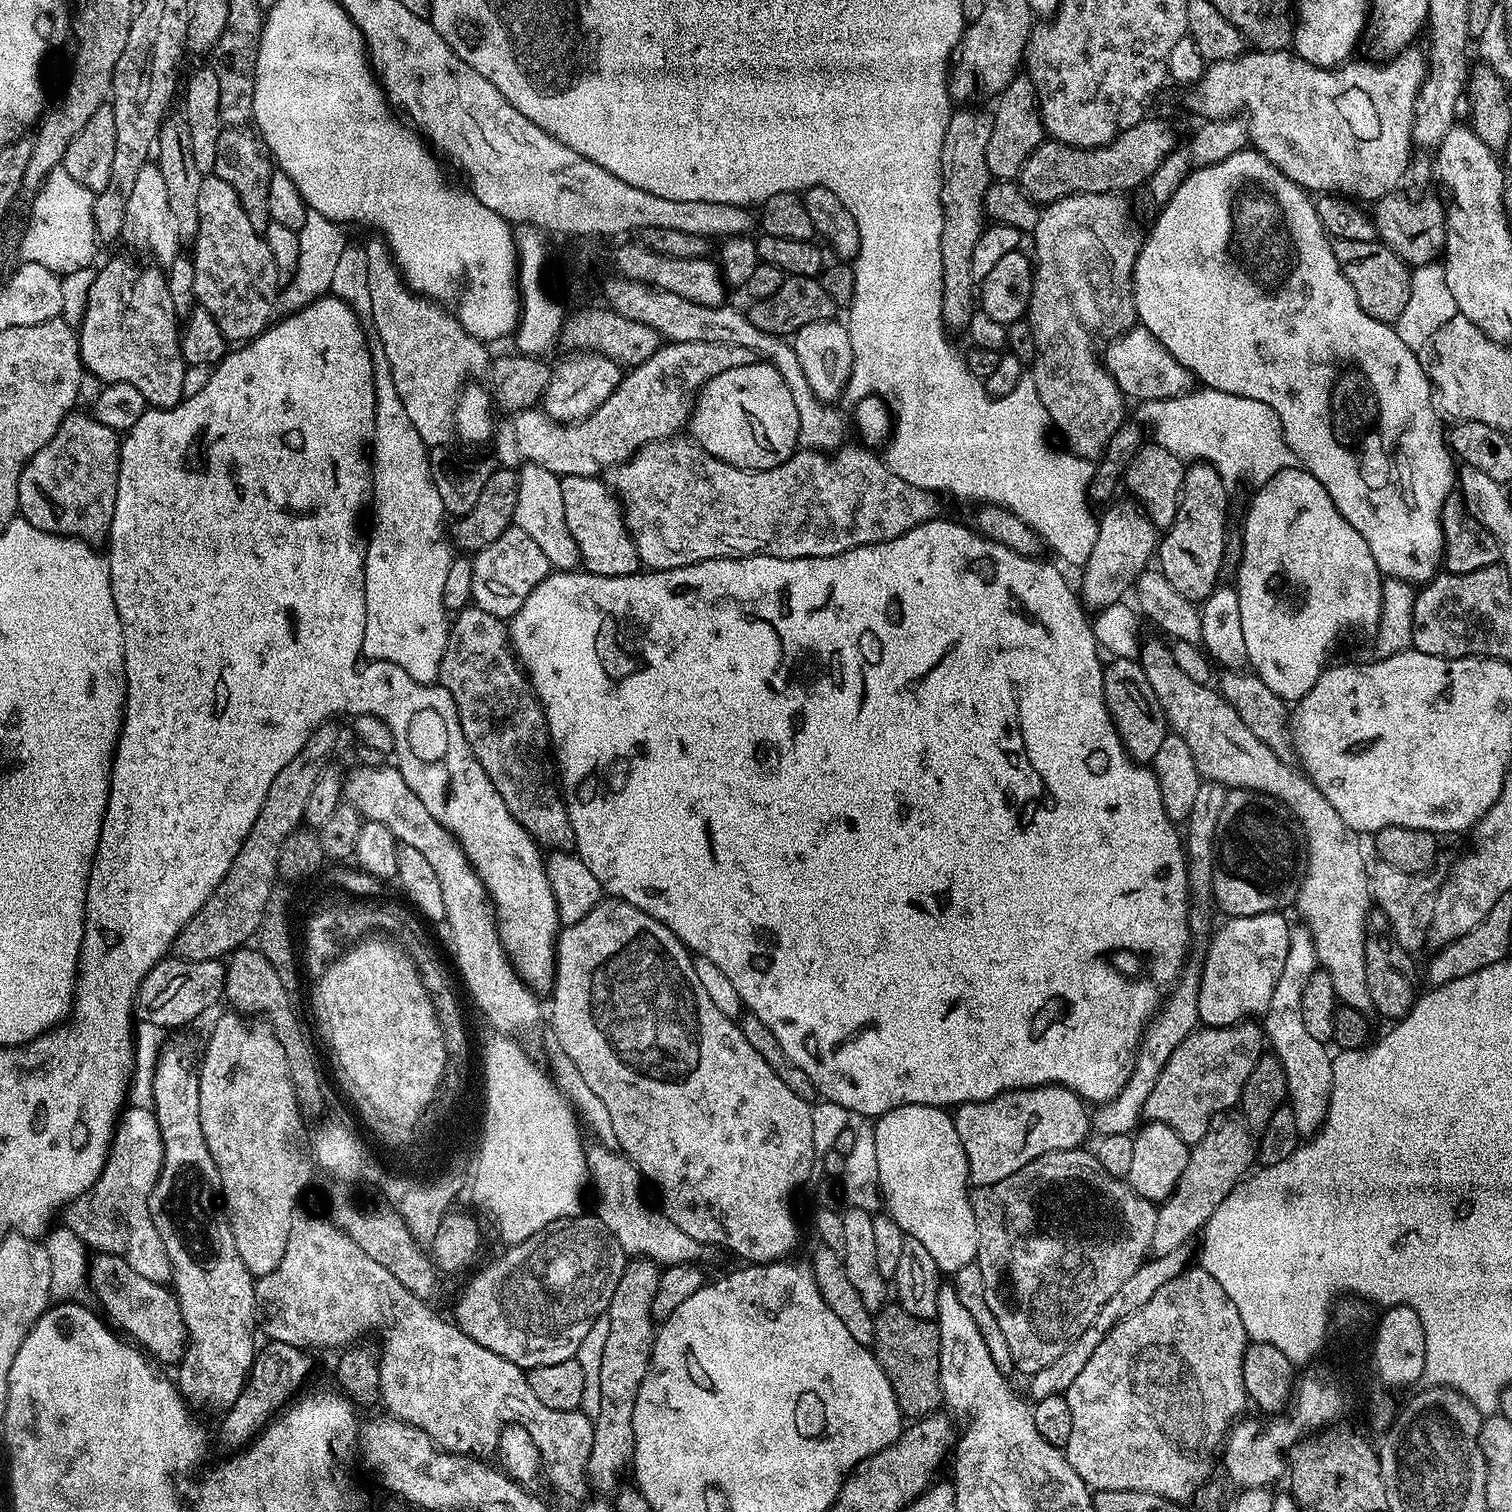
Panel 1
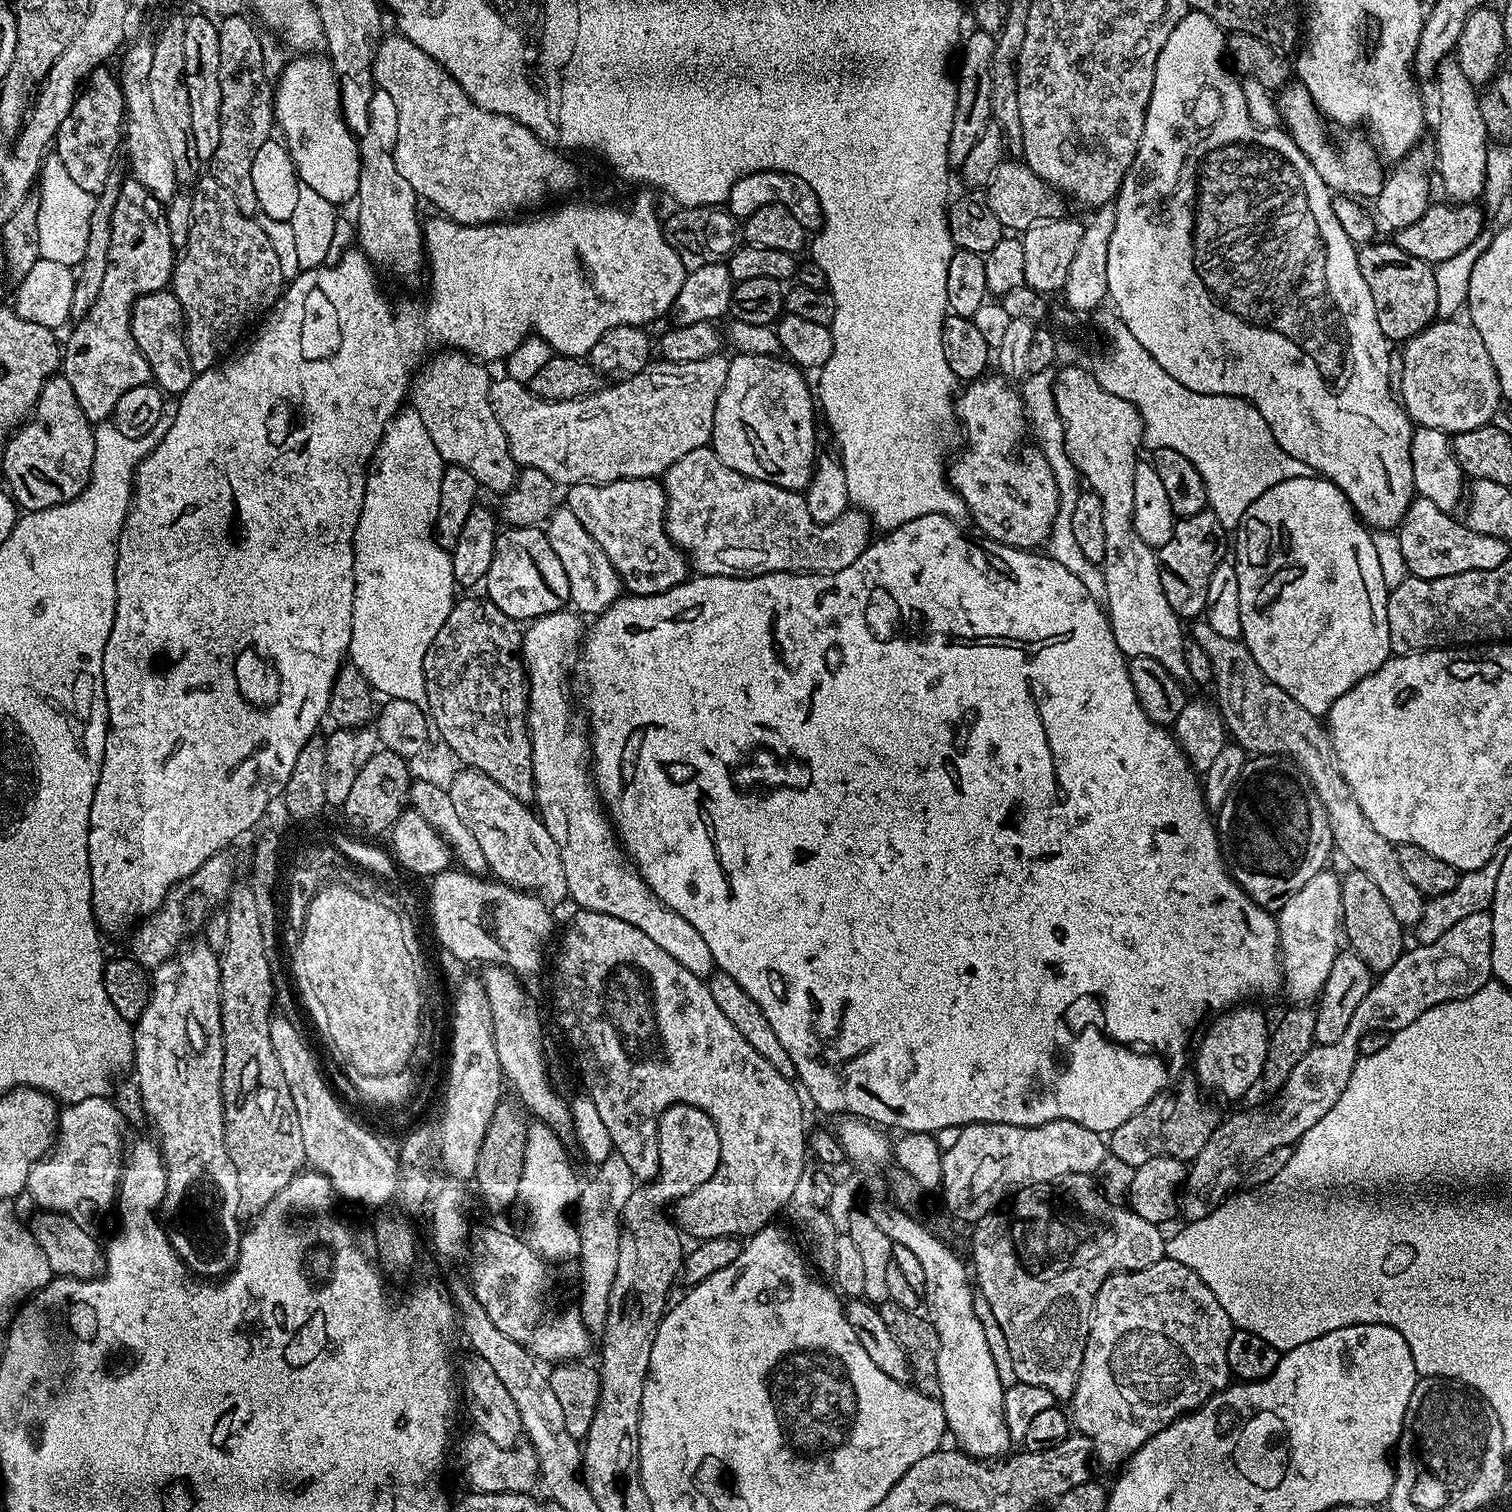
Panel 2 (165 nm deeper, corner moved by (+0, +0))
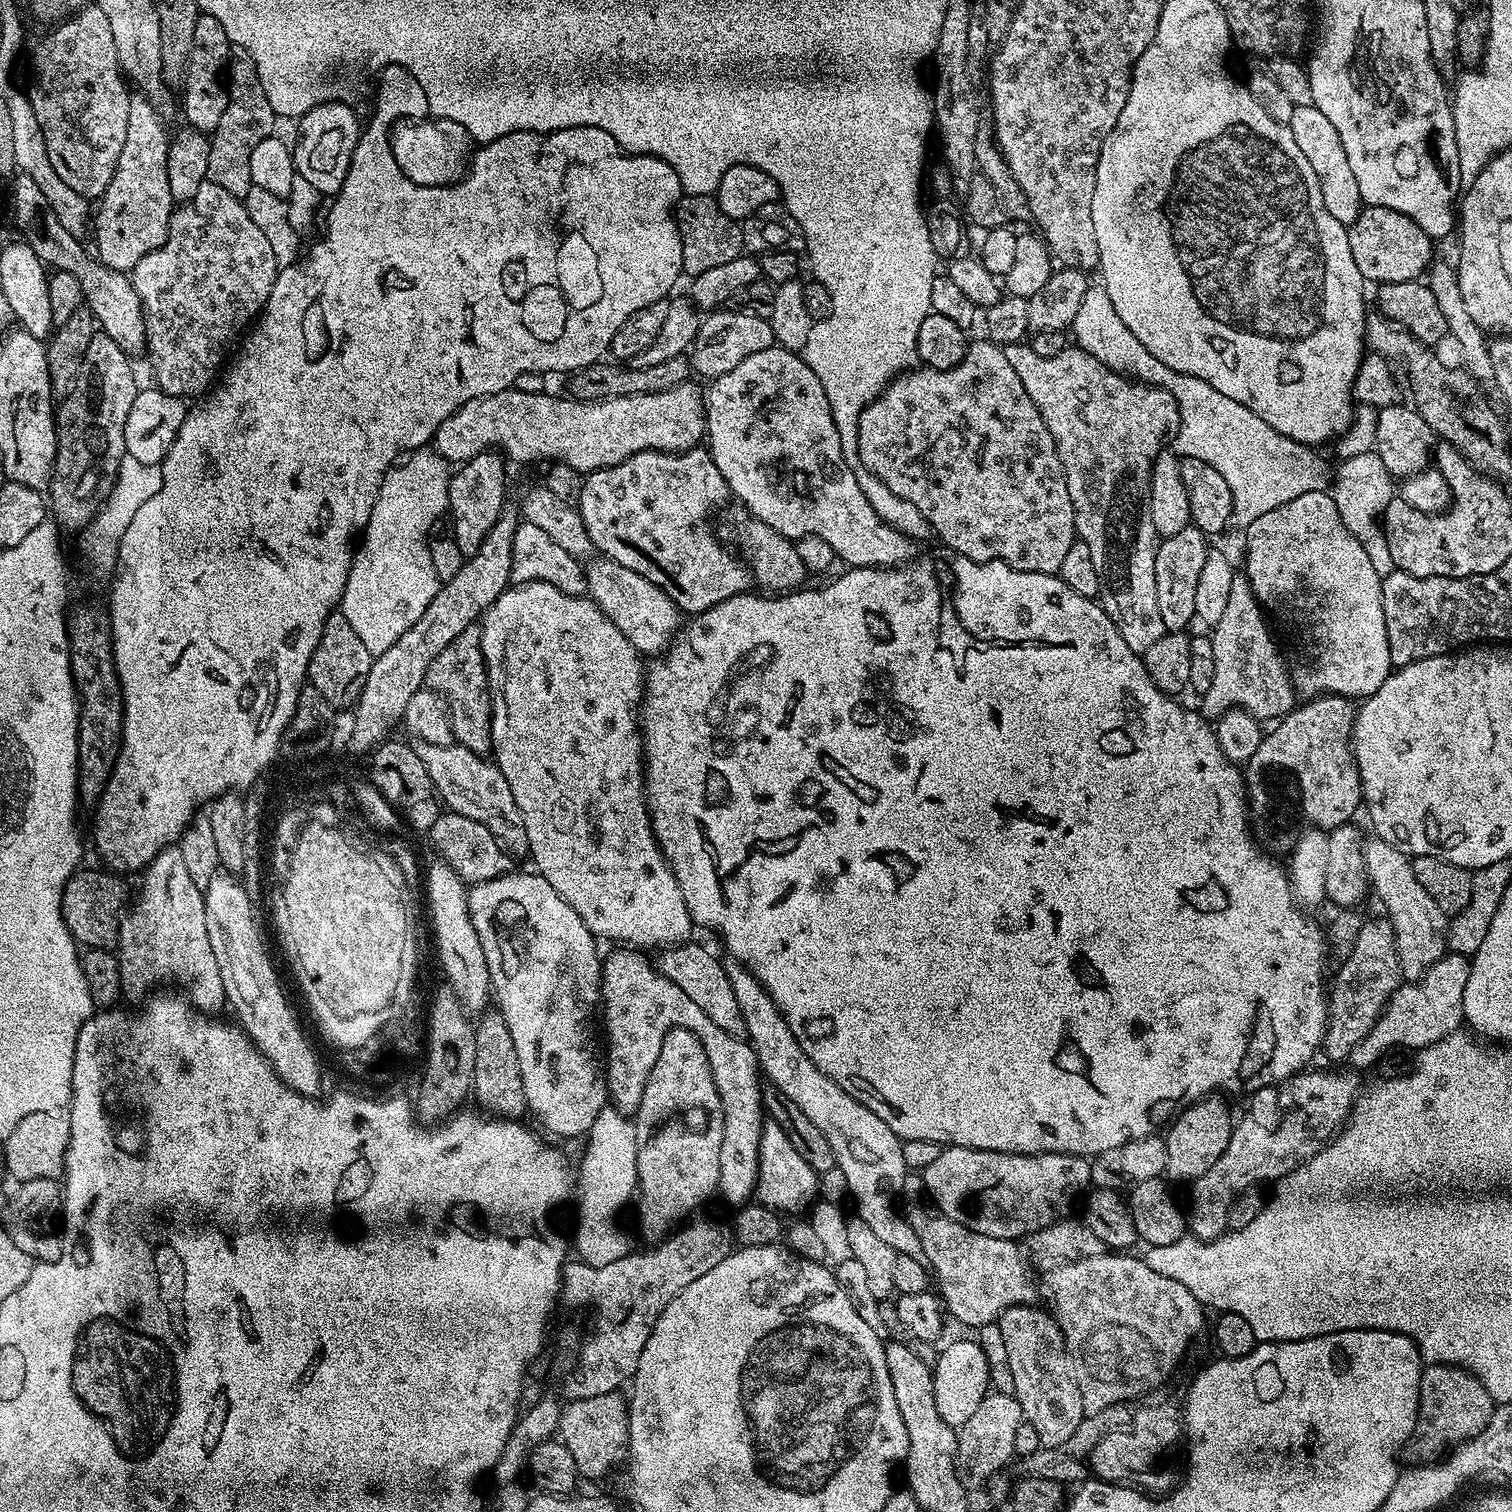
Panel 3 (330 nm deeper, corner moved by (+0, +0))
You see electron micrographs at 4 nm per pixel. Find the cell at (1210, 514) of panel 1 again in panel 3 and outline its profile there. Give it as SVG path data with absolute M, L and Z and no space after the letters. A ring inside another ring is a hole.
M1189 526L1186 530L1178 530L1178 534L1173 536L1165 536L1159 541L1158 547L1156 549L1156 557L1154 558L1154 582L1156 583L1156 589L1158 590L1158 614L1162 614L1162 622L1164 623L1165 629L1170 632L1183 632L1189 626L1188 623L1193 623L1196 620L1196 606L1194 601L1196 601L1197 591L1198 591L1198 578L1202 575L1202 566L1206 566L1206 558L1210 551L1210 540L1209 537L1205 536L1202 529Z

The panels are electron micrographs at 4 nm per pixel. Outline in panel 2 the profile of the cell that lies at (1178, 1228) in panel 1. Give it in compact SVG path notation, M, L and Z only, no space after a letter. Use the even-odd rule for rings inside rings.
M1491 911L1470 914L1462 918L1462 922L1450 926L1450 930L1446 930L1438 942L1417 943L1416 948L1409 947L1398 962L1390 966L1390 970L1379 973L1366 998L1362 998L1358 1010L1354 1010L1350 1017L1346 1034L1342 1034L1342 1038L1333 1044L1316 1044L1305 1054L1291 1071L1282 1089L1283 1095L1279 1097L1281 1100L1273 1108L1265 1112L1225 1115L1216 1125L1206 1146L1202 1146L1187 1169L1178 1201L1183 1219L1206 1218L1206 1214L1210 1214L1216 1205L1241 1187L1248 1172L1262 1158L1266 1158L1270 1150L1278 1150L1278 1146L1292 1148L1302 1134L1310 1130L1310 1126L1315 1126L1334 1107L1342 1090L1346 1090L1346 1082L1350 1082L1350 1070L1354 1070L1356 1061L1361 1057L1360 1038L1372 1031L1397 1032L1442 1002L1466 998L1474 994L1474 990L1482 990L1482 986L1493 979L1493 942Z

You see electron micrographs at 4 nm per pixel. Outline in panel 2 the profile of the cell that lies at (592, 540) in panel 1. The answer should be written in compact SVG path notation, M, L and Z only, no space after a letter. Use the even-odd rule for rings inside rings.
M647 476L609 484L573 484L567 492L566 507L586 526L586 534L606 550L606 558L631 595L662 594L689 579L690 561L668 537L664 525L666 494L659 479Z

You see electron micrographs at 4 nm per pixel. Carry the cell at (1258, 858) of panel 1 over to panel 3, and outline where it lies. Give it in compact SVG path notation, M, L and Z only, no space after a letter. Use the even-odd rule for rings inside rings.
M1324 695L1305 699L1275 725L1277 728L1273 732L1269 731L1265 735L1258 750L1254 750L1254 758L1243 765L1244 786L1250 805L1250 827L1255 839L1269 853L1291 853L1301 831L1300 824L1308 823L1306 825L1320 830L1331 830L1349 823L1359 808L1361 811L1360 771L1352 752L1352 727L1356 721L1356 709L1357 705L1346 696Z

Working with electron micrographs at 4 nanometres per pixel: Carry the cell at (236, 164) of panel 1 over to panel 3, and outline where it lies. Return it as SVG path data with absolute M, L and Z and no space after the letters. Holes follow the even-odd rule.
M255 79L240 80L233 88L231 85L227 93L226 111L210 134L212 145L206 180L207 183L222 186L222 190L243 198L253 187L250 178L250 154L254 154L254 146L258 146L258 142L277 131L278 117L270 102L266 102L266 94Z

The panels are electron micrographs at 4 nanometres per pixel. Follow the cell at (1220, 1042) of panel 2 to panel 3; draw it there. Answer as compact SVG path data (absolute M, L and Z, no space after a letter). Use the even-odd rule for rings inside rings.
M1216 1094L1205 1096L1196 1103L1188 1105L1171 1121L1164 1145L1166 1172L1173 1181L1174 1179L1185 1180L1185 1182L1197 1180L1199 1176L1206 1174L1206 1170L1210 1170L1210 1166L1214 1166L1214 1162L1218 1162L1218 1158L1222 1158L1222 1150L1226 1150L1226 1145L1230 1142L1234 1116L1228 1113L1227 1102L1219 1100L1220 1098Z

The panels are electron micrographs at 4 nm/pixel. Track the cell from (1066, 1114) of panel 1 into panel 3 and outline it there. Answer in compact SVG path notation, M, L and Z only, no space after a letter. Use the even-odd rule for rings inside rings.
M944 1146L938 1158L923 1170L922 1178L925 1184L923 1187L926 1192L928 1187L932 1195L931 1203L943 1216L954 1218L954 1222L978 1234L1020 1242L1033 1232L1073 1215L1072 1203L1076 1195L1078 1200L1081 1193L1092 1184L1092 1166L1085 1157L1071 1156L1068 1152L1040 1152L1037 1156L1027 1156L1013 1152Z

